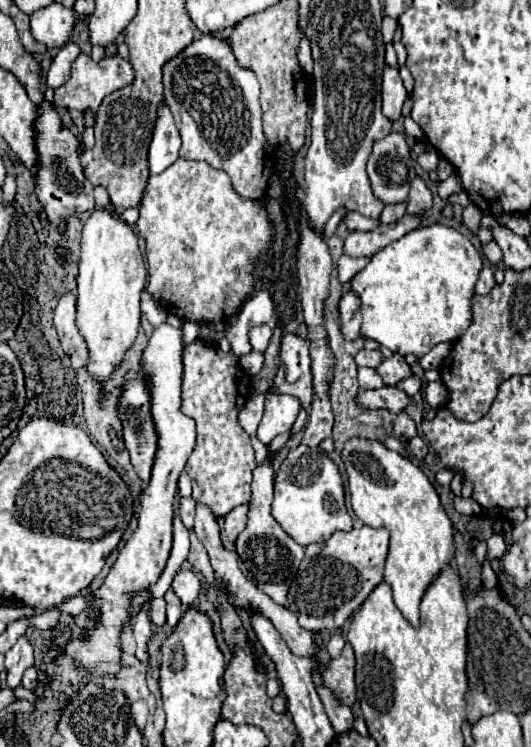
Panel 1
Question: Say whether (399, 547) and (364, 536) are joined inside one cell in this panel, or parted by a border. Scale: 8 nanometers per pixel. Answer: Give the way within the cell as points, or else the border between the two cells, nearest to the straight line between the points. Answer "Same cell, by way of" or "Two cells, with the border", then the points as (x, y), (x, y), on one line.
Two cells, with the border (361, 524), (368, 525), (369, 527), (374, 527), (375, 529), (385, 528), (390, 533), (388, 555), (384, 564), (384, 580)

